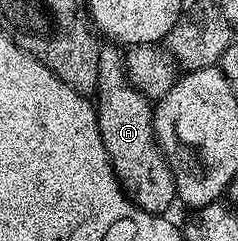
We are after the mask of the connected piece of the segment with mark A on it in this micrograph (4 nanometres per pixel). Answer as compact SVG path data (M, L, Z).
M113 41L100 46L96 110L100 141L108 153L114 175L122 192L140 209L153 215L165 216L170 206L175 206L178 194L166 156L154 140L154 112L151 100L145 99L130 83L126 75L126 56L123 48Z

